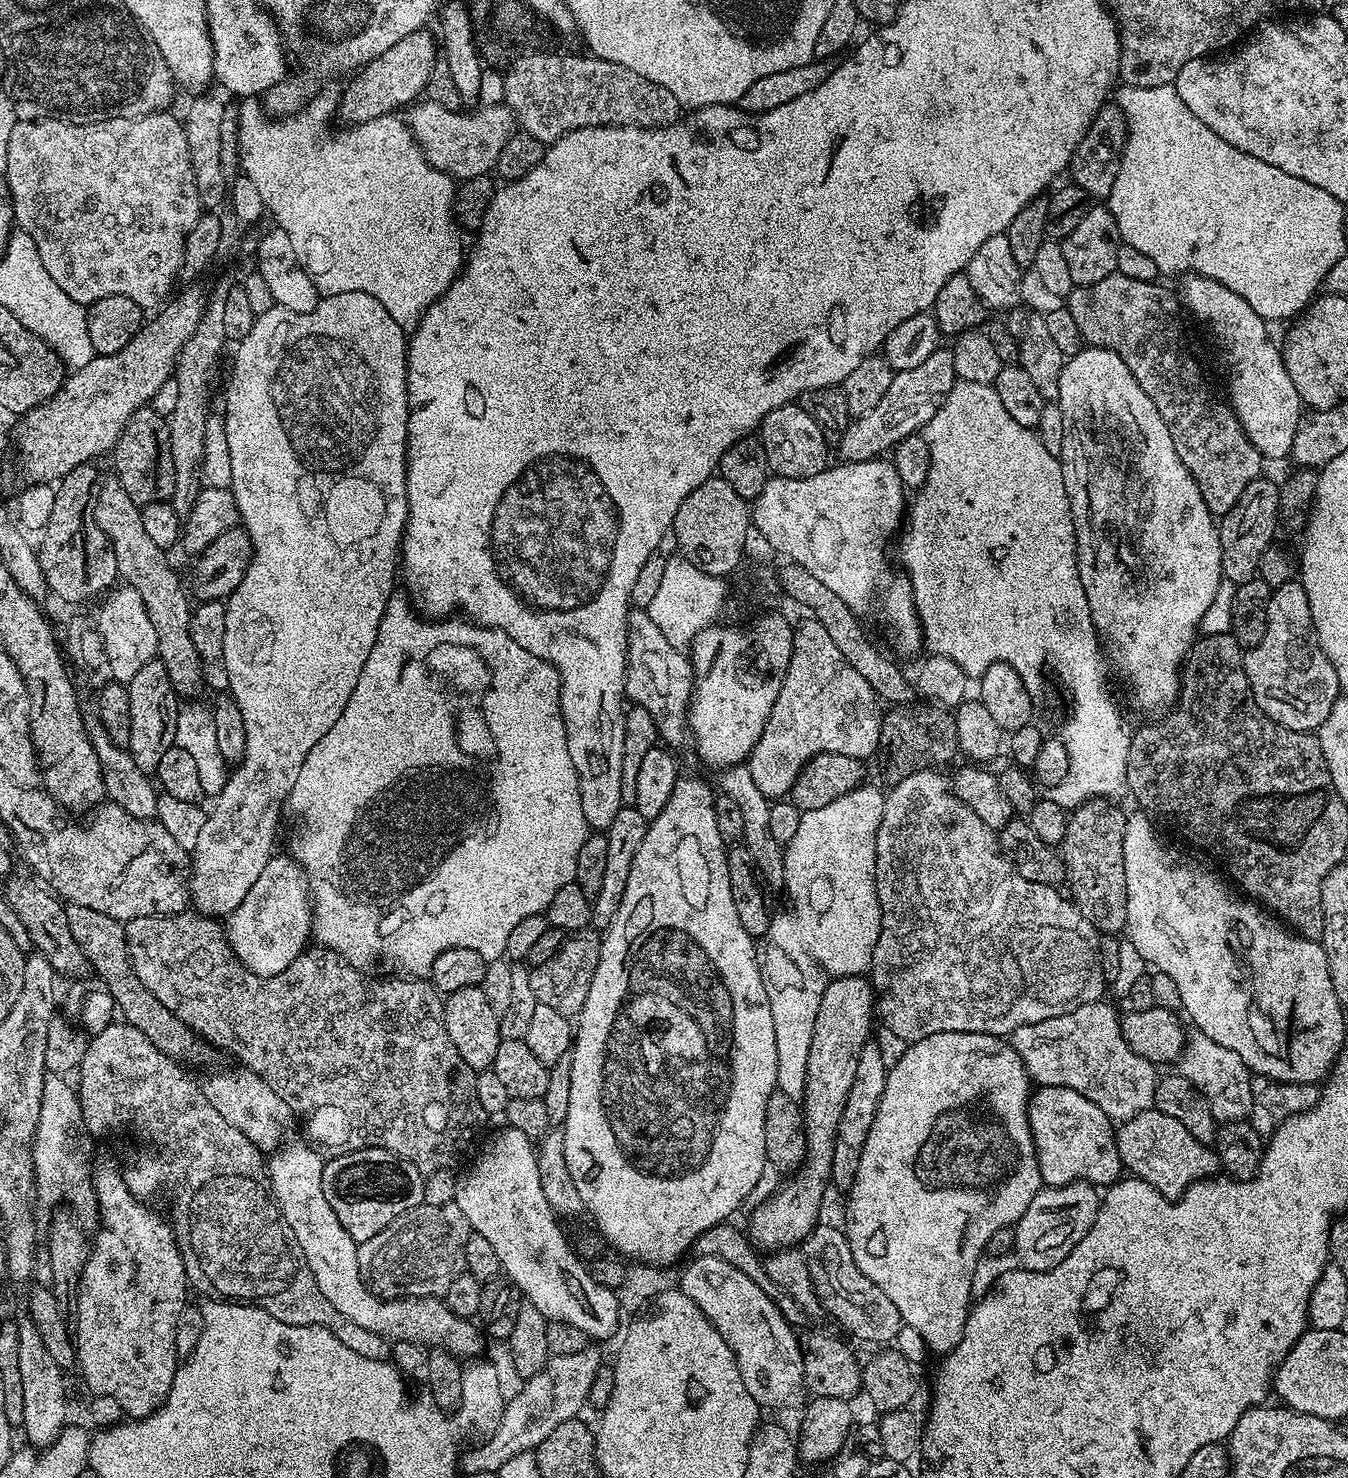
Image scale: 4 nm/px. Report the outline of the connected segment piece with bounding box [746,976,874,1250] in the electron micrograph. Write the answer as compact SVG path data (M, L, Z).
M838 976L825 983L822 1002L818 1002L818 1018L814 1018L814 1038L810 1042L810 1058L806 1058L802 1097L808 1153L804 1163L785 1179L788 1181L753 1210L746 1232L757 1249L779 1250L799 1245L821 1223L820 1207L824 1204L824 1184L826 1188L832 1175L838 1122L842 1122L846 1098L850 1086L854 1086L862 1046L870 1042L872 1020L874 1024L874 989L864 976Z

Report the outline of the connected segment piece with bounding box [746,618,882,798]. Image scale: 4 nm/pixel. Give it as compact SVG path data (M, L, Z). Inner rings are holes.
M807 618L795 625L792 633L792 653L790 666L786 670L786 678L782 682L782 690L778 690L778 698L770 710L770 718L766 718L766 726L762 730L762 738L754 746L747 758L750 775L762 794L770 798L784 798L789 795L806 762L823 752L834 754L850 754L850 758L867 761L868 756L876 756L880 747L880 721L882 708L878 697L870 683L862 678L850 666L850 662L842 656L837 644L829 637L829 632L822 622Z

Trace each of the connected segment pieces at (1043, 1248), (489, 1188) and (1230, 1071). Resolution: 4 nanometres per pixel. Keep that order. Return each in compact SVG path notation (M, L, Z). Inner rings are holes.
M1083 1182L1050 1188L1041 1187L1040 1192L1026 1206L1026 1212L1014 1226L1016 1247L1014 1255L1019 1267L1026 1272L1048 1272L1086 1238L1090 1226L1100 1209L1102 1196L1093 1185Z
M502 1126L484 1144L484 1149L476 1156L476 1161L468 1168L465 1176L459 1177L456 1186L455 1203L462 1214L466 1214L466 1222L474 1232L482 1234L490 1247L498 1254L498 1262L503 1275L515 1284L521 1297L527 1303L538 1306L546 1319L554 1322L566 1322L566 1326L578 1326L582 1334L593 1341L608 1336L620 1324L620 1300L613 1289L594 1282L587 1263L576 1257L574 1249L568 1245L564 1232L560 1229L561 1221L552 1211L550 1202L546 1202L546 1194L542 1194L542 1182L538 1178L538 1162L536 1161L537 1145L521 1130Z
M1193 1031L1185 1039L1178 1067L1179 1075L1186 1077L1208 1099L1217 1122L1232 1124L1235 1120L1247 1121L1251 1117L1253 1073L1234 1050L1214 1042L1214 1038L1206 1038L1206 1034Z

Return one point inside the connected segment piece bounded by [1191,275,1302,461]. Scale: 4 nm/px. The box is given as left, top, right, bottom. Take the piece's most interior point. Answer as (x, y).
(1260, 391)

